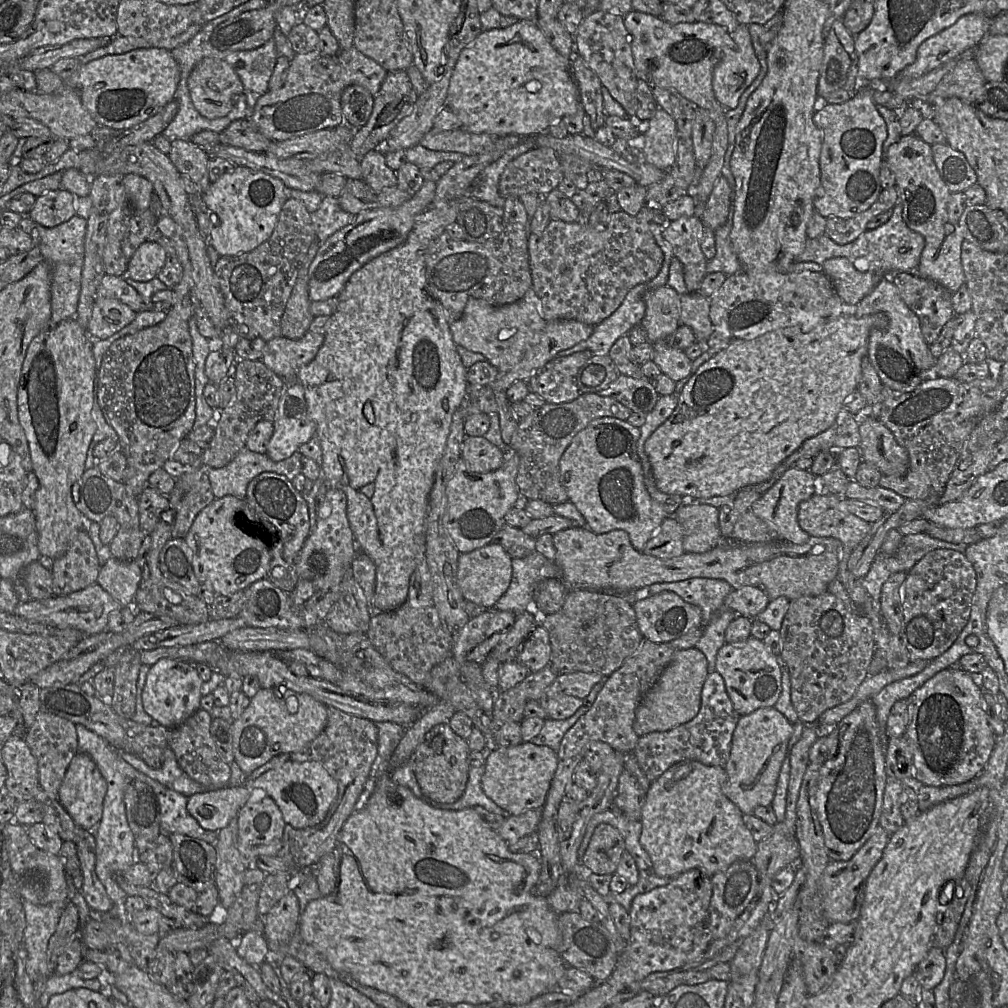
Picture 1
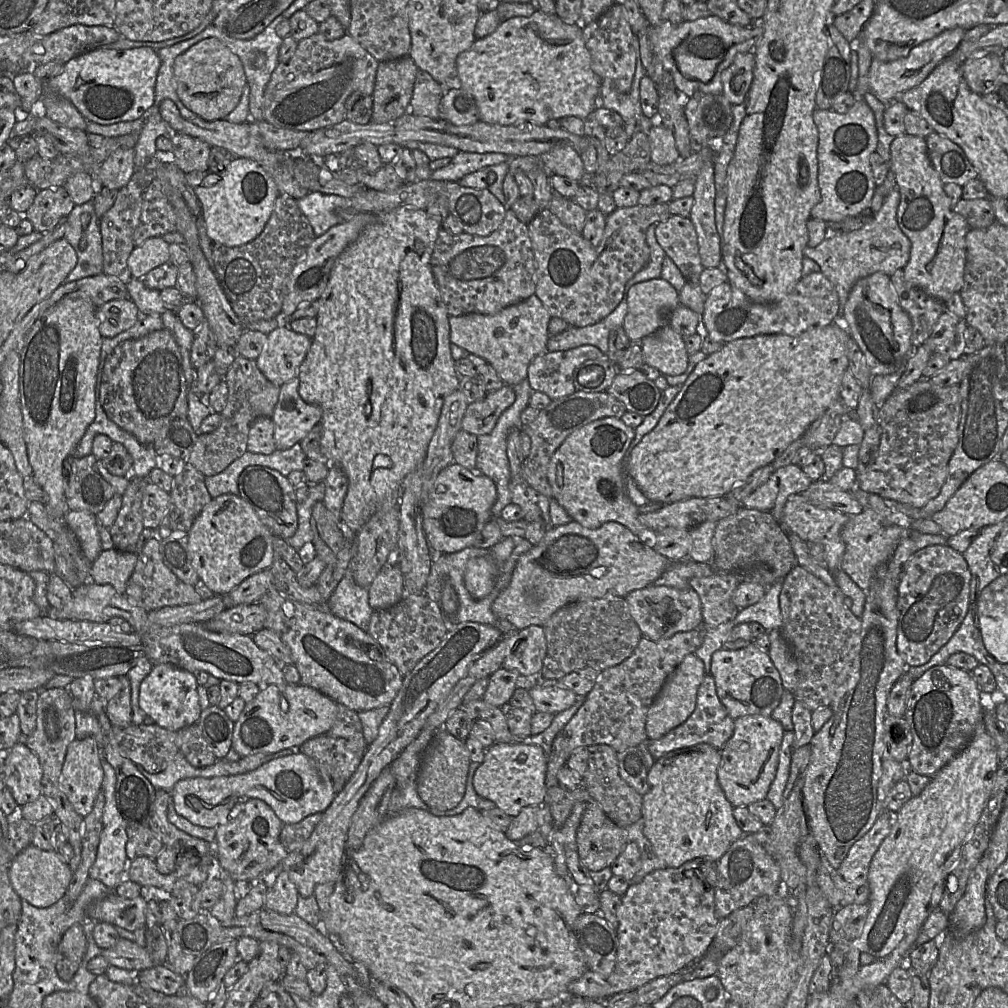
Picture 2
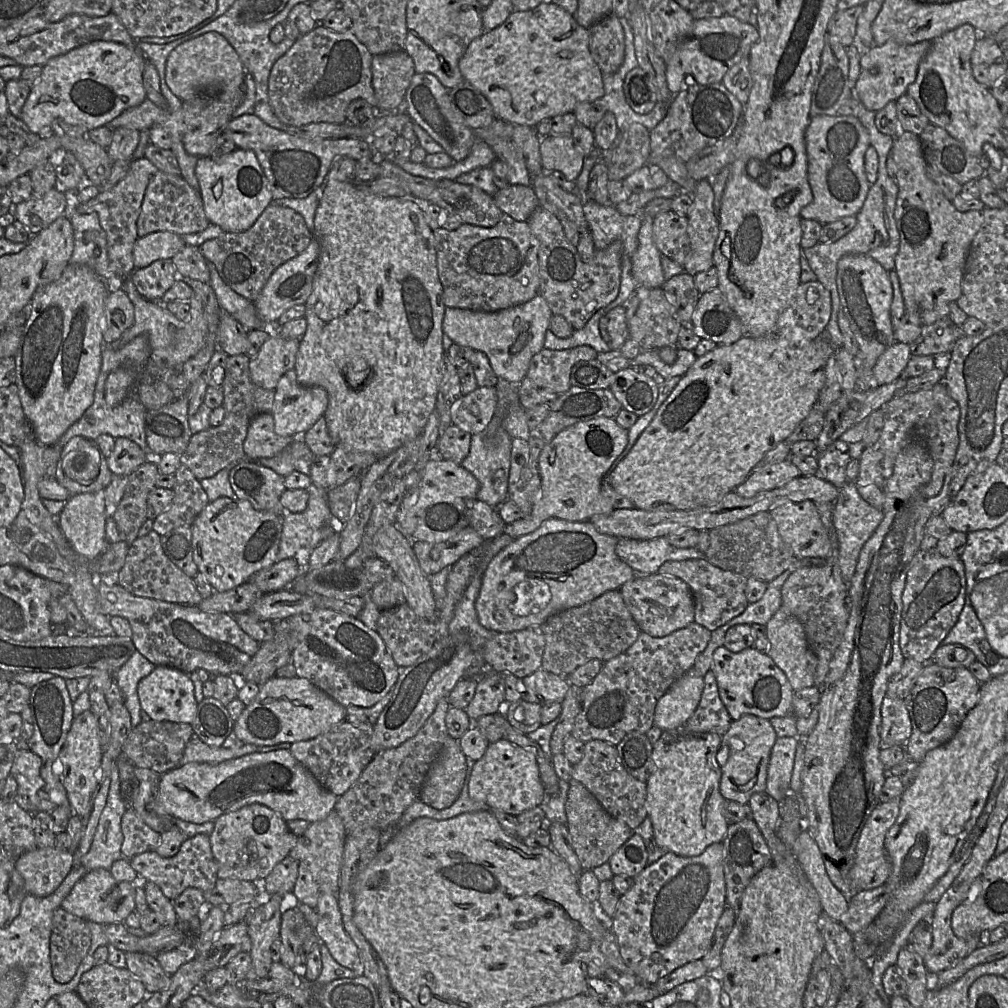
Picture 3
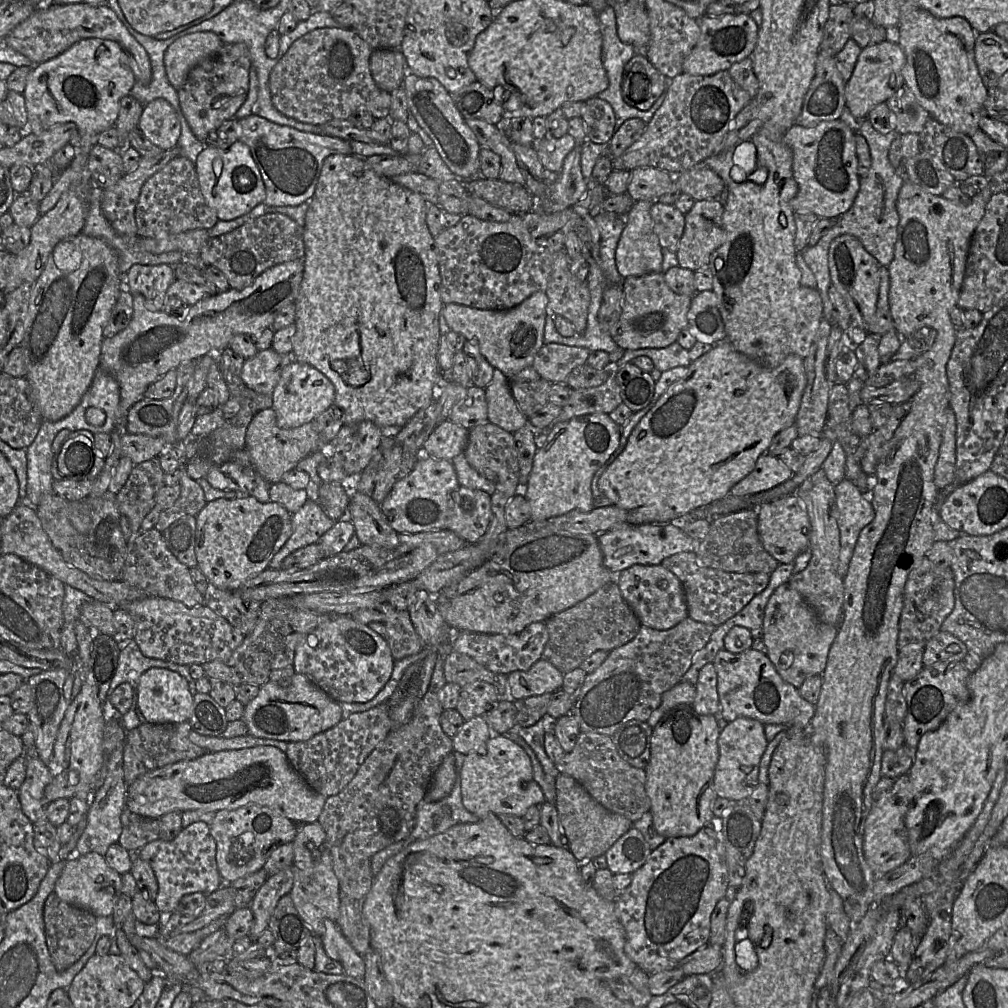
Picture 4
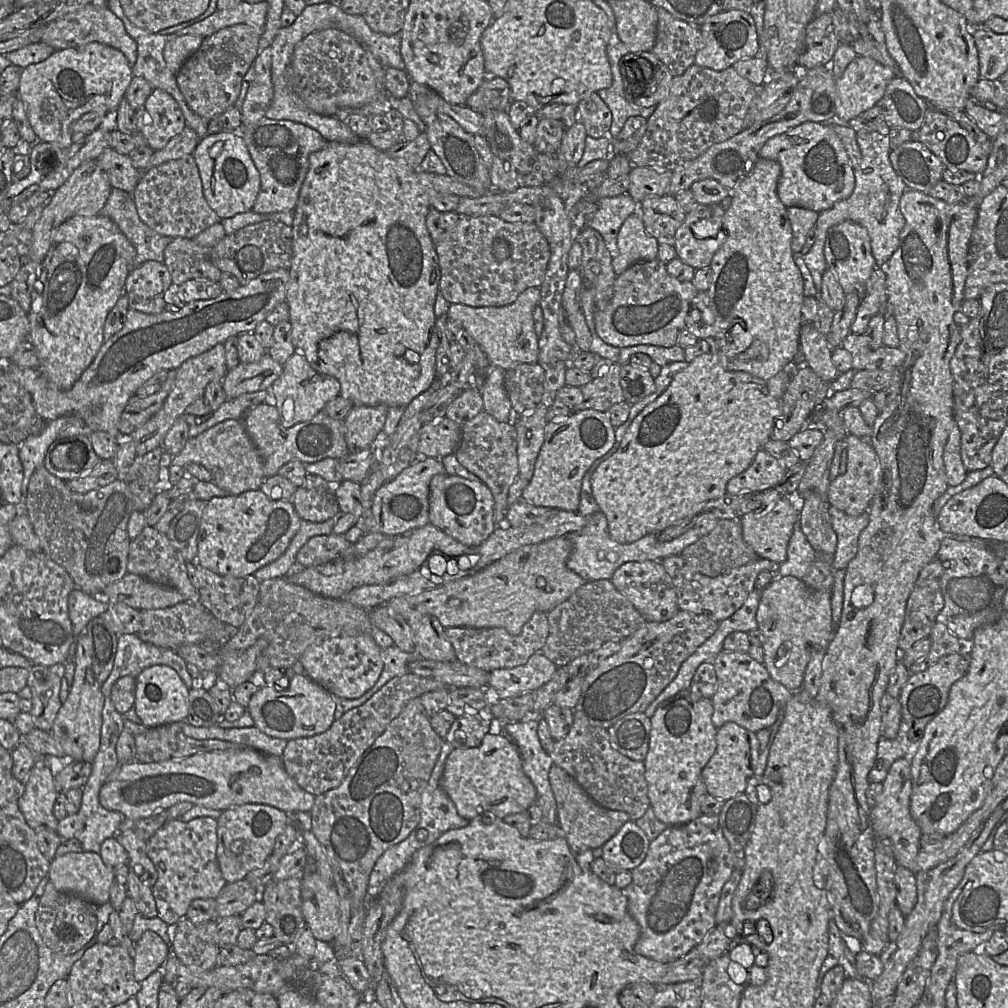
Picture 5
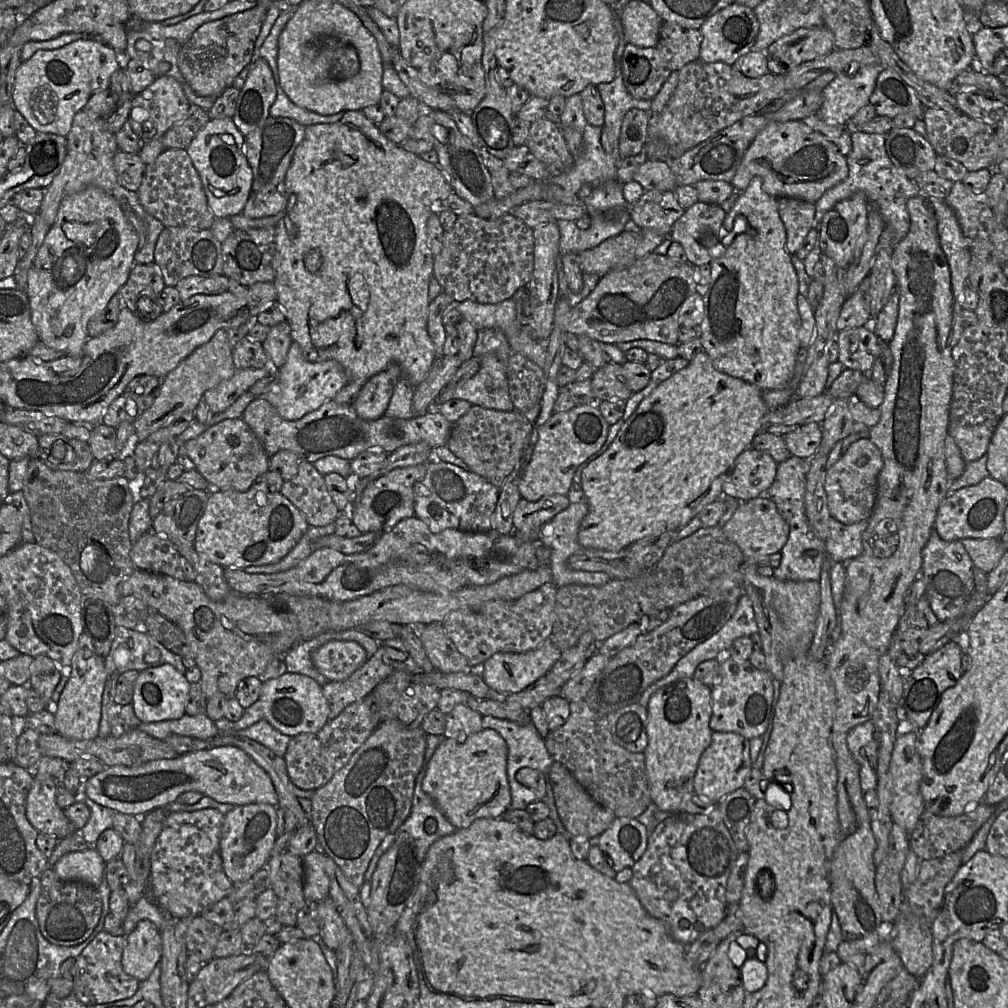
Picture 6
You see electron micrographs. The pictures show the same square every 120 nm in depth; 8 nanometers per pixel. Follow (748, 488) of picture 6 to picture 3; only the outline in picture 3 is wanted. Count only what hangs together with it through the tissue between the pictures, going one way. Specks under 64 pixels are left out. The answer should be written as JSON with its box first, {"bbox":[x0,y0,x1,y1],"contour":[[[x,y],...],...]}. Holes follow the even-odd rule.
{"bbox":[734,460,800,498],"contour":[[[785,460],[752,472],[734,491],[739,496],[751,498],[759,492],[781,487],[800,476],[799,469],[789,460]]]}

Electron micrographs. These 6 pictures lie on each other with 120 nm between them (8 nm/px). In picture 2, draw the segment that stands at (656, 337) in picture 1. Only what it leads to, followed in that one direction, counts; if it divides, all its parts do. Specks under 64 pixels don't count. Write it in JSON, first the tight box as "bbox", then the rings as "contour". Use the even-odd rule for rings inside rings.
{"bbox":[623,279,680,341],"contour":[[[651,279],[633,285],[627,303],[623,329],[630,341],[641,340],[669,325],[670,315],[680,305],[679,292],[663,279]]]}

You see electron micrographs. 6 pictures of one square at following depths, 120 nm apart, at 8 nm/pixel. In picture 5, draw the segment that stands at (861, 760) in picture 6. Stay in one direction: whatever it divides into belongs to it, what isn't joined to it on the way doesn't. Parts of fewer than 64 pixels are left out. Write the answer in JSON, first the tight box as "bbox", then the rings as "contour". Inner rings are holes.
{"bbox":[868,736,911,783],"contour":[[[898,736],[896,739],[880,737],[877,748],[877,757],[874,767],[868,774],[870,783],[882,783],[892,764],[904,757],[910,757],[911,748],[904,739]]]}

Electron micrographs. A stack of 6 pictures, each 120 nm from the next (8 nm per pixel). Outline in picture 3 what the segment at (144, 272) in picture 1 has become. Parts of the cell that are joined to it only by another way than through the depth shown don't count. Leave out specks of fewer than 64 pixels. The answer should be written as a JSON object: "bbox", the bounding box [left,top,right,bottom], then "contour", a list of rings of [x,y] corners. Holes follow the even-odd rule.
{"bbox":[133,231,185,268],"contour":[[[157,231],[138,238],[133,246],[134,268],[145,268],[161,259],[172,259],[185,246],[181,235],[169,231]]]}

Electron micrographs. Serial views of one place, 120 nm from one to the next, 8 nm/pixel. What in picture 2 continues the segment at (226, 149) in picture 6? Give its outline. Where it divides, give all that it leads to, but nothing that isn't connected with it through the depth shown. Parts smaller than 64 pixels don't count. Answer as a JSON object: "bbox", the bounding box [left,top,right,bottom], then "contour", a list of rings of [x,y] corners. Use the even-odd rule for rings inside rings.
{"bbox":[186,157,280,246],"contour":[[[233,157],[221,172],[193,171],[186,180],[198,196],[206,230],[213,243],[240,246],[258,237],[267,224],[280,195],[273,178],[254,160]]]}

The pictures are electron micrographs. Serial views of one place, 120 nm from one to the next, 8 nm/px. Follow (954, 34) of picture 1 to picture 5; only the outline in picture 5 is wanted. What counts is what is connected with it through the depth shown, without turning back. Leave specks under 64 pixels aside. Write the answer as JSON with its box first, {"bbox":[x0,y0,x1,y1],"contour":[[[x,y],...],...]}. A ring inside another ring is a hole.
{"bbox":[835,56,895,122],"contour":[[[857,56],[836,80],[835,118],[849,122],[877,105],[895,76],[888,66],[870,57]]]}

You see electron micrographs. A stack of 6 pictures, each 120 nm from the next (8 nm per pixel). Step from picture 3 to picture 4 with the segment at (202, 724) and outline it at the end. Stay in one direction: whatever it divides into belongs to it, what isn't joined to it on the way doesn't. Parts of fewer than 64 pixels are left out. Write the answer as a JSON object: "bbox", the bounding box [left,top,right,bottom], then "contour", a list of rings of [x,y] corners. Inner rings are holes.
{"bbox":[189,692,228,737],"contour":[[[197,692],[193,696],[193,711],[189,723],[192,729],[201,735],[222,737],[228,724],[226,709],[221,707],[209,693]]]}

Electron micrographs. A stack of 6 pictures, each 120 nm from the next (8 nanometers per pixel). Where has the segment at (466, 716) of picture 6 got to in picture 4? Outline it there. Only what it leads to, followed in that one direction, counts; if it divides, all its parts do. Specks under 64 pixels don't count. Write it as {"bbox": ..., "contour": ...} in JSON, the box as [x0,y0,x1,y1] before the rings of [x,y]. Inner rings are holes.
{"bbox":[452,716,491,755],"contour":[[[476,716],[463,723],[457,734],[452,737],[453,749],[464,755],[485,754],[485,746],[491,737],[490,728],[484,716]]]}

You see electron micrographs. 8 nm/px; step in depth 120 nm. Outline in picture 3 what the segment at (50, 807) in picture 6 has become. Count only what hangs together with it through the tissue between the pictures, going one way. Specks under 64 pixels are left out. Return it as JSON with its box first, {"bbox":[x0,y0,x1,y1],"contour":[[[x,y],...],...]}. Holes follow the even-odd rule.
{"bbox":[11,748,45,812],"contour":[[[19,748],[12,768],[11,775],[17,781],[15,801],[25,811],[37,812],[37,795],[45,787],[41,777],[42,759],[29,748]]]}

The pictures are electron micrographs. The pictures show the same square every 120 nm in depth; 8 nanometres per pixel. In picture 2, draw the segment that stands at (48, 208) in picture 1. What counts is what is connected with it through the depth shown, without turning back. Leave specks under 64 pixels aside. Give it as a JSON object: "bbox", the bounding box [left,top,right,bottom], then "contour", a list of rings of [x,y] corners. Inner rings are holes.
{"bbox":[22,187,74,233],"contour":[[[63,187],[37,190],[29,209],[22,215],[28,219],[34,231],[46,233],[74,209],[74,202]]]}

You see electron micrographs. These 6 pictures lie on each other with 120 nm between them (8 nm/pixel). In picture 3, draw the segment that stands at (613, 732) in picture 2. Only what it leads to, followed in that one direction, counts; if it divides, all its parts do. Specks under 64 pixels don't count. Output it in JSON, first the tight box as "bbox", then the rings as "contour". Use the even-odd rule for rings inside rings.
{"bbox":[571,622,711,746],"contour":[[[695,622],[664,637],[652,637],[641,631],[632,646],[625,652],[604,662],[594,680],[582,688],[579,708],[571,734],[584,743],[591,740],[603,740],[614,746],[632,731],[646,734],[654,726],[653,720],[657,701],[675,681],[694,666],[698,655],[708,646],[711,635],[710,630]]]}

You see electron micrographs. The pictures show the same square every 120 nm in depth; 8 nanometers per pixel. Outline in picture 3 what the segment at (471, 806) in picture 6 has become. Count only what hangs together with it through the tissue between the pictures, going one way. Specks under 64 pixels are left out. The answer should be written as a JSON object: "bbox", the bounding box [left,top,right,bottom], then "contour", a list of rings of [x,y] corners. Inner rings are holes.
{"bbox":[468,738,545,816],"contour":[[[504,738],[490,743],[484,755],[473,766],[468,792],[472,800],[484,802],[490,809],[498,809],[518,816],[545,799],[545,788],[540,780],[536,757],[533,752]]]}

